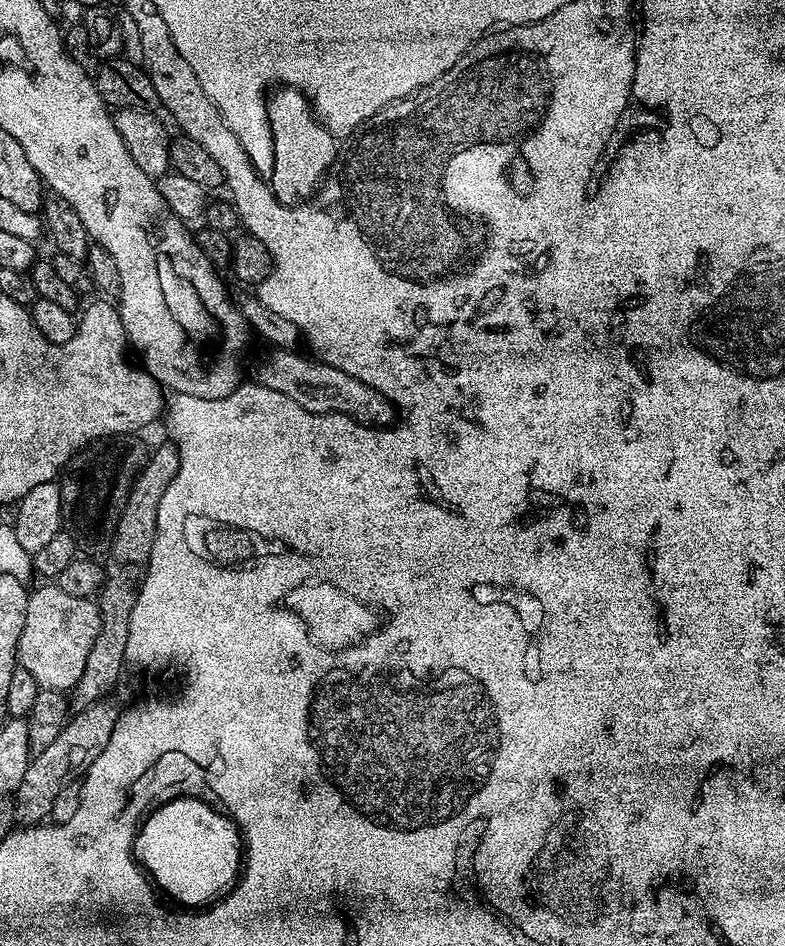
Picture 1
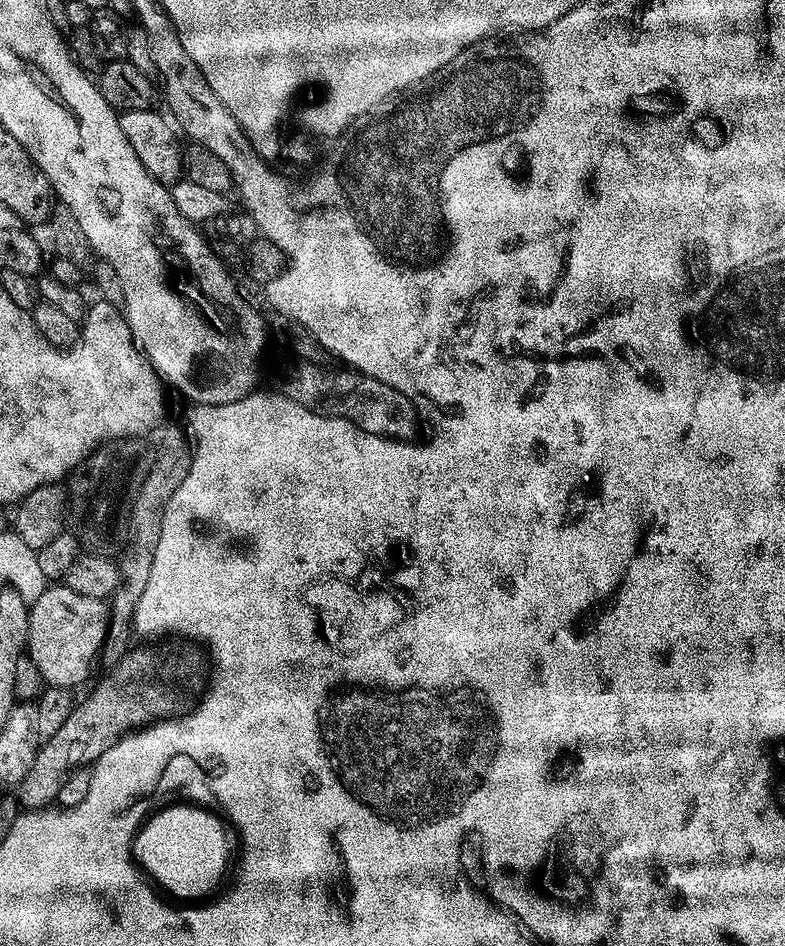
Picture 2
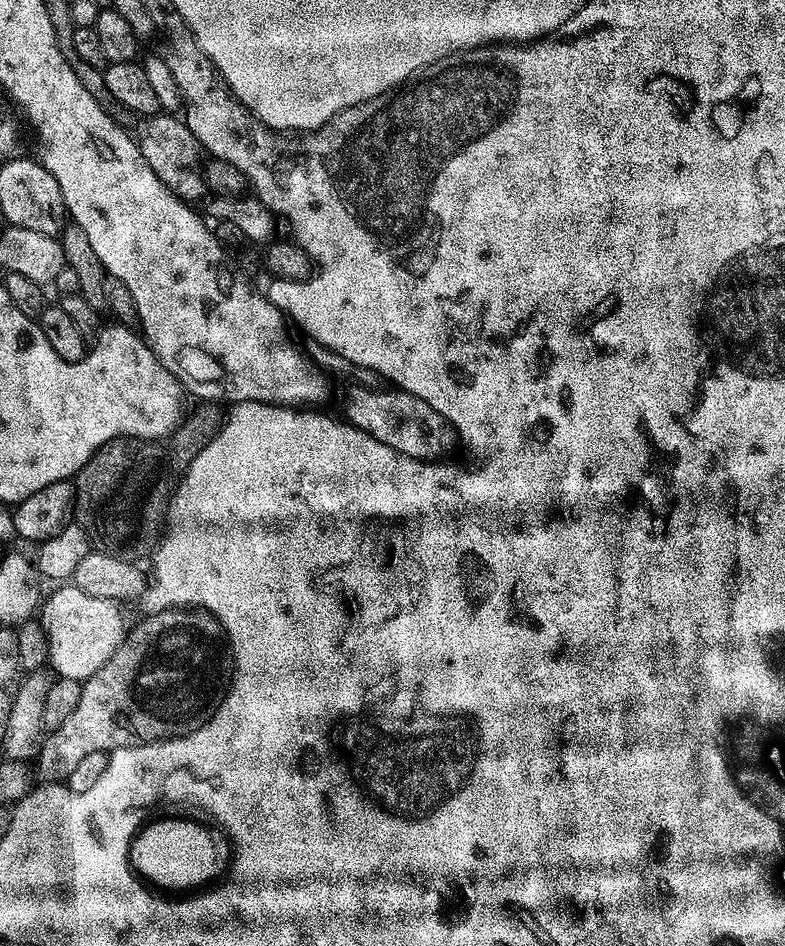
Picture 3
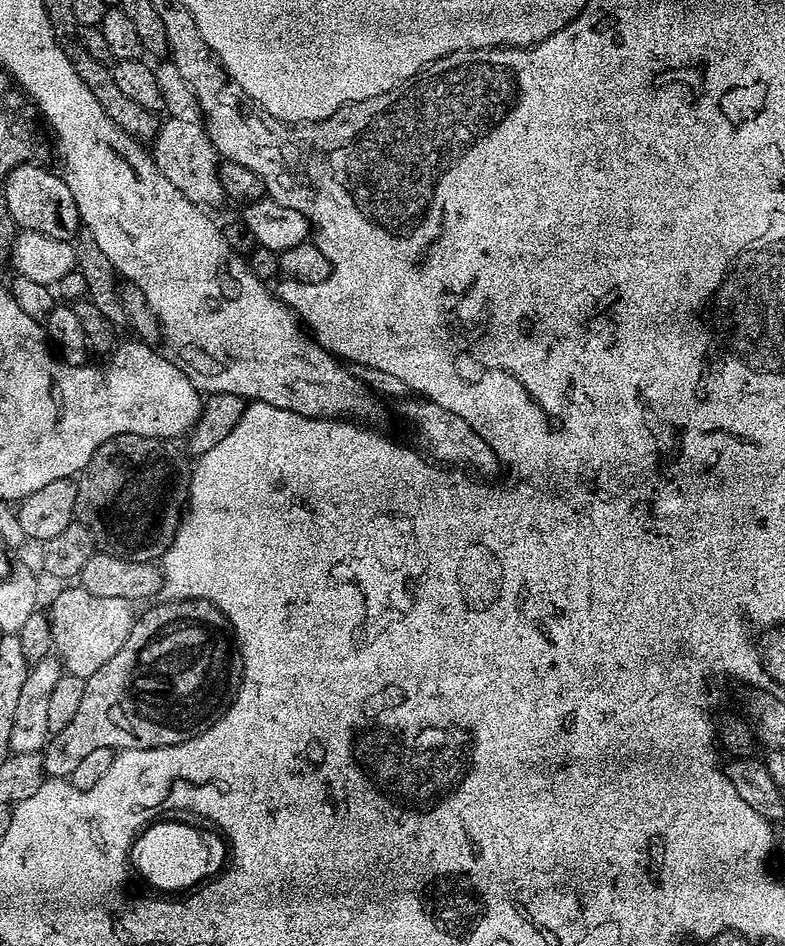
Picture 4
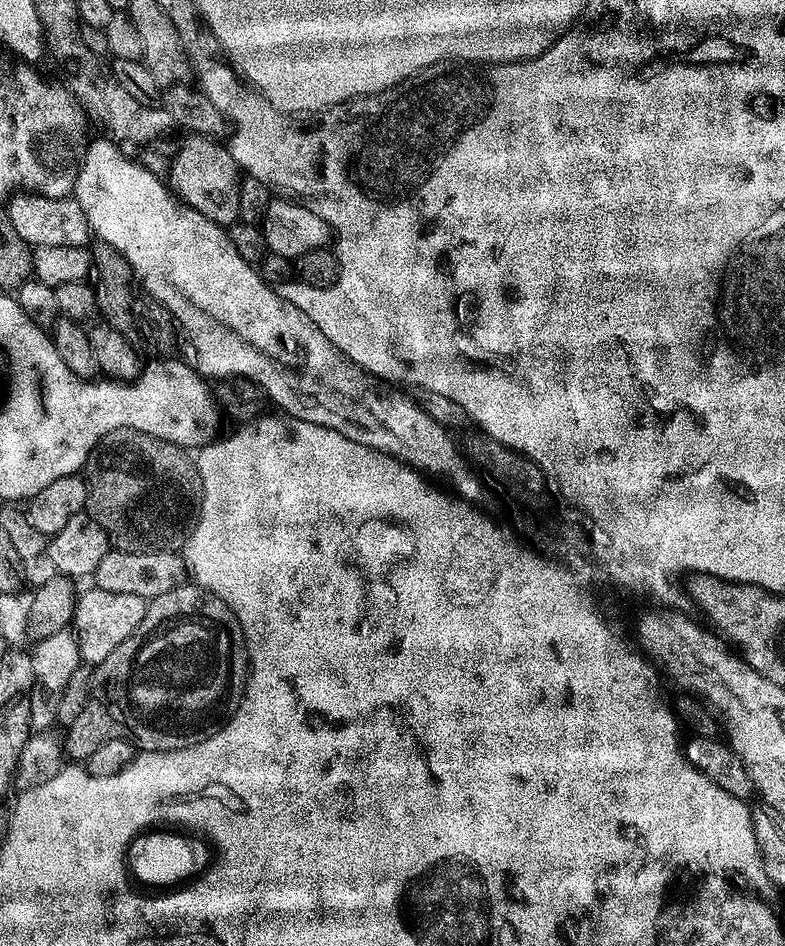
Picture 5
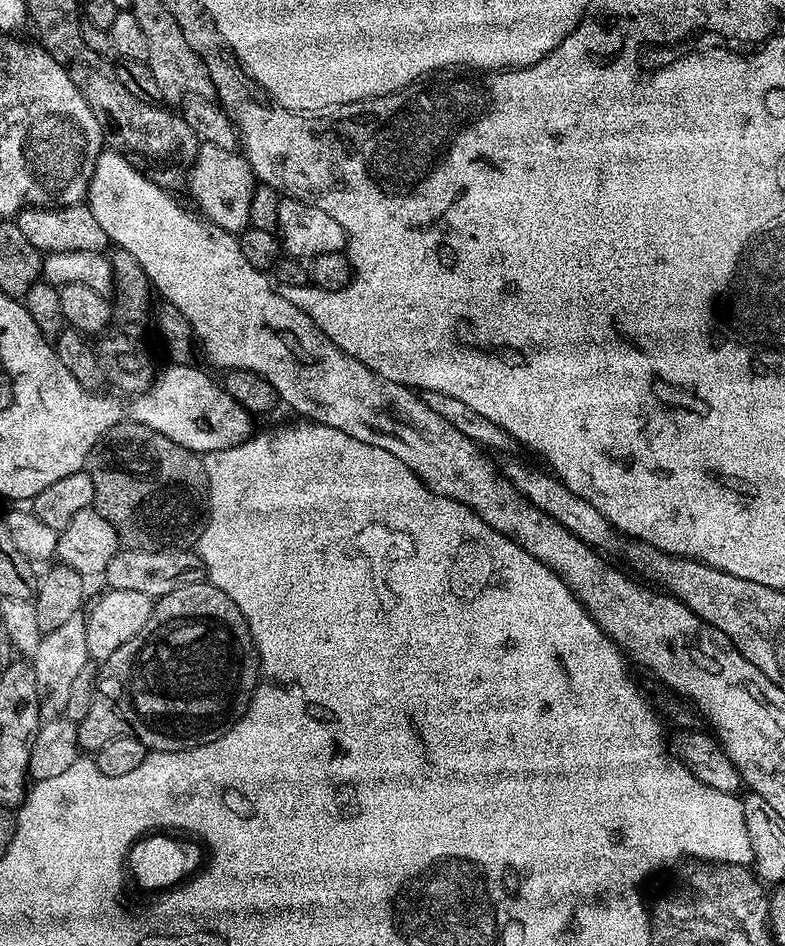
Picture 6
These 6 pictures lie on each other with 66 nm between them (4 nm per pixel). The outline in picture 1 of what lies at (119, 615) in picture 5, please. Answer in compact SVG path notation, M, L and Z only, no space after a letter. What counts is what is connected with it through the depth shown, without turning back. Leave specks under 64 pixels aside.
M58 586L33 591L26 606L26 626L22 626L22 638L18 638L16 658L19 667L30 670L30 674L34 674L34 682L42 690L49 688L67 693L75 688L78 678L82 678L82 670L86 670L86 657L90 655L90 646L94 646L94 638L98 638L99 629L100 606L95 599L66 594L66 590Z

